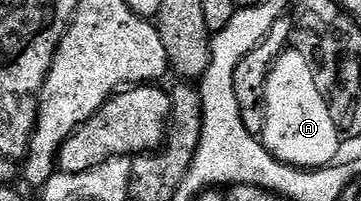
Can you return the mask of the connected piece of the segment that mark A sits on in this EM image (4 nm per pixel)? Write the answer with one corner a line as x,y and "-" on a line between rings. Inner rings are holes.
294,47
284,50
269,73
265,95
266,127
260,136
264,147
292,167
331,166
341,147
342,134
336,127
333,108
322,93
311,58

